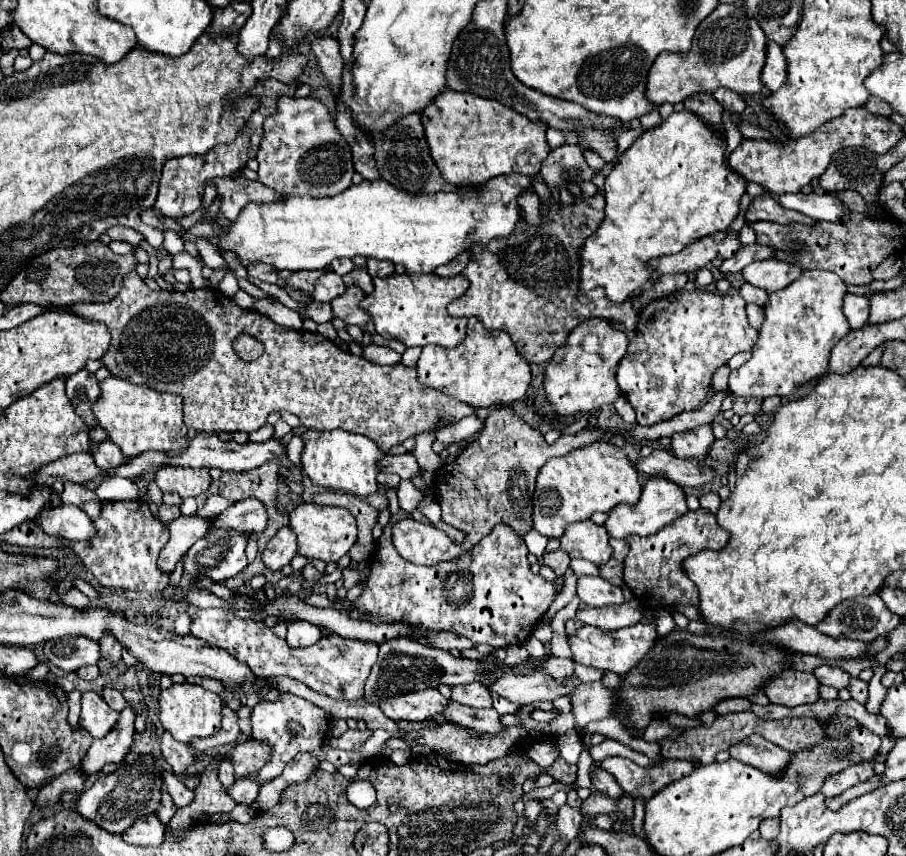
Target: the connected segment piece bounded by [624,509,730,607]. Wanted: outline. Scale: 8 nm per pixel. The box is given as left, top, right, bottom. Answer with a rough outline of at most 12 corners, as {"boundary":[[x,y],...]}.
{"boundary":[[688,511],[626,537],[624,583],[646,607],[698,605],[682,559],[722,549],[716,515]]}

